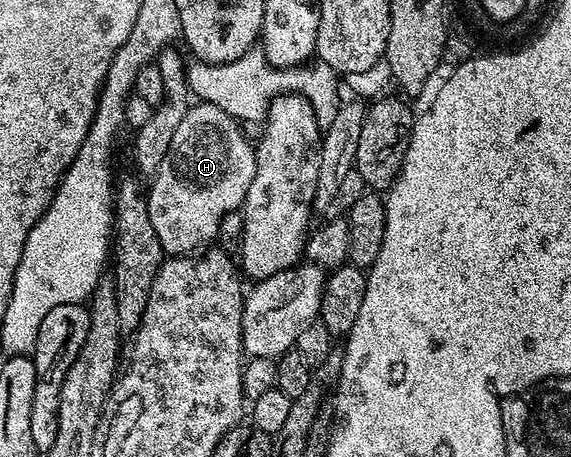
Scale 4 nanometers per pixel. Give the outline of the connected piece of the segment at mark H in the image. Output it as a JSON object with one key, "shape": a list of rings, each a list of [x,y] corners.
{"shape":[[[201,101],[190,106],[187,117],[175,129],[167,157],[147,187],[149,220],[166,256],[191,255],[208,248],[220,233],[221,222],[244,204],[251,177],[255,177],[257,153],[241,127],[223,109]]]}

